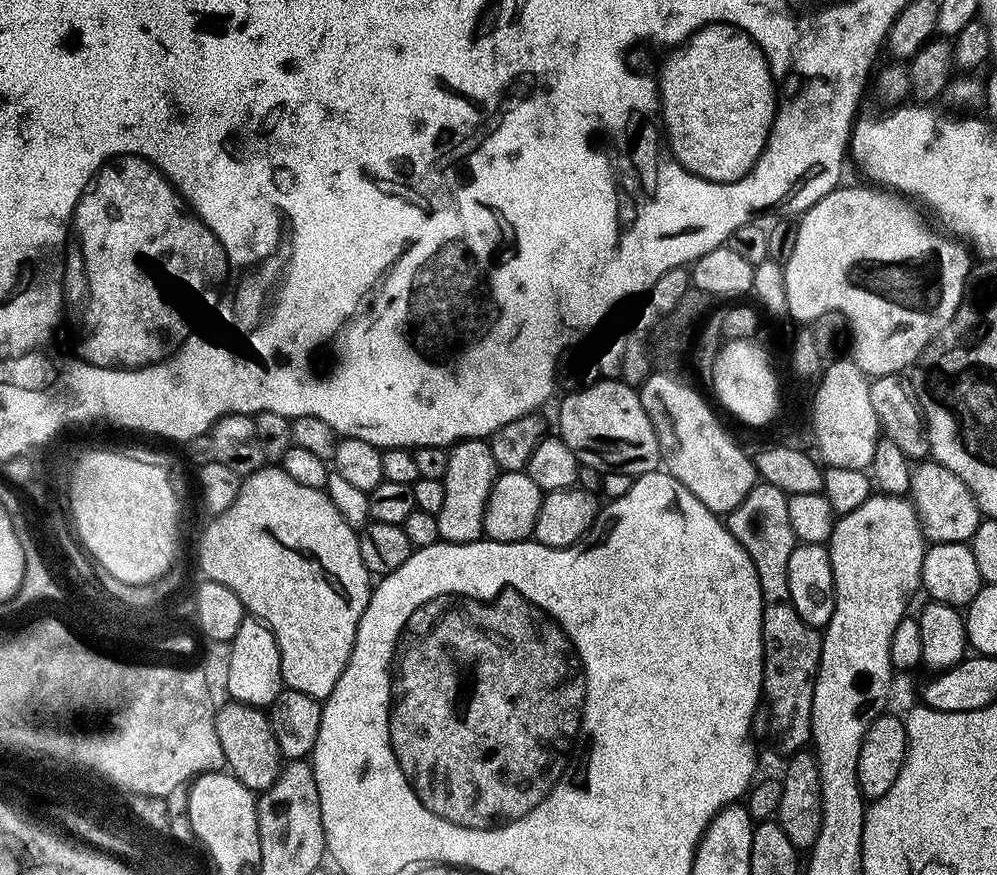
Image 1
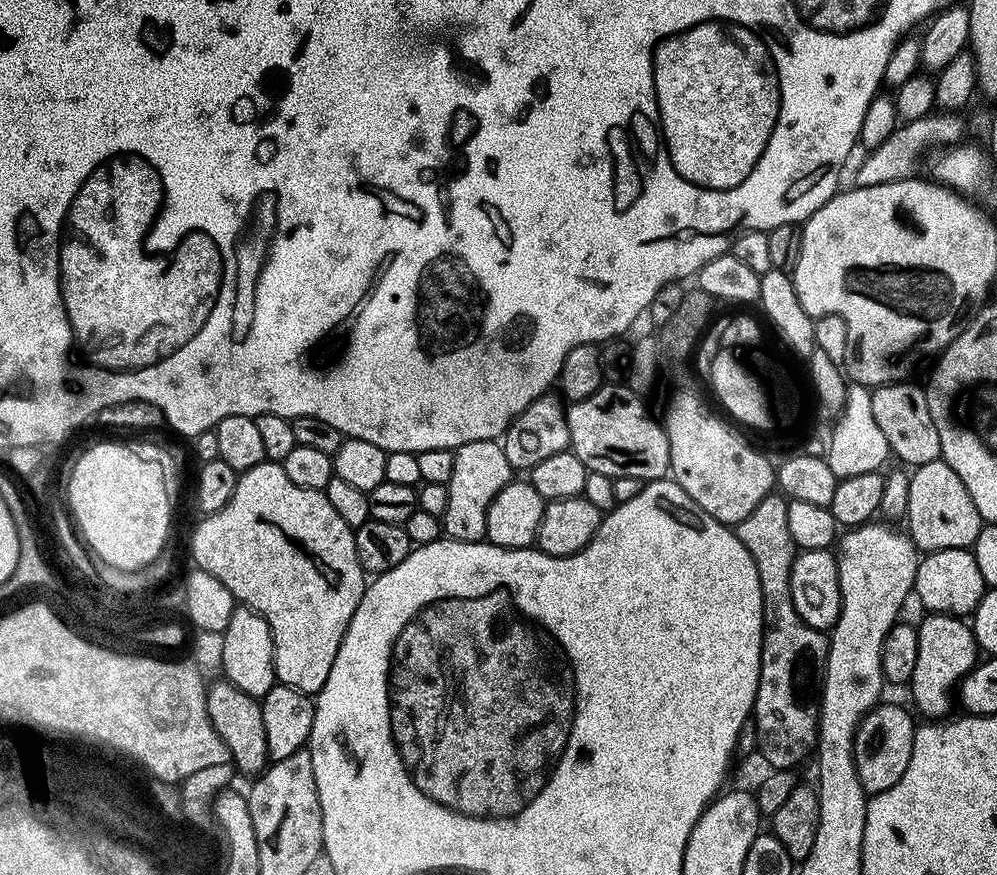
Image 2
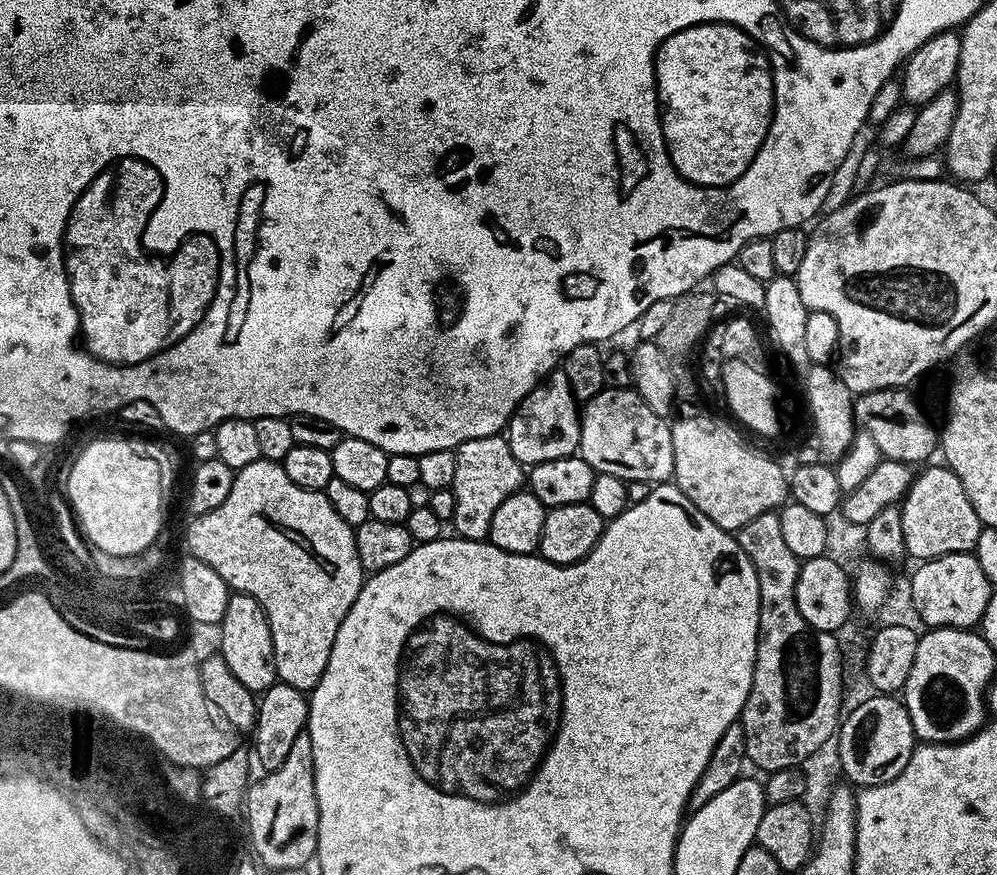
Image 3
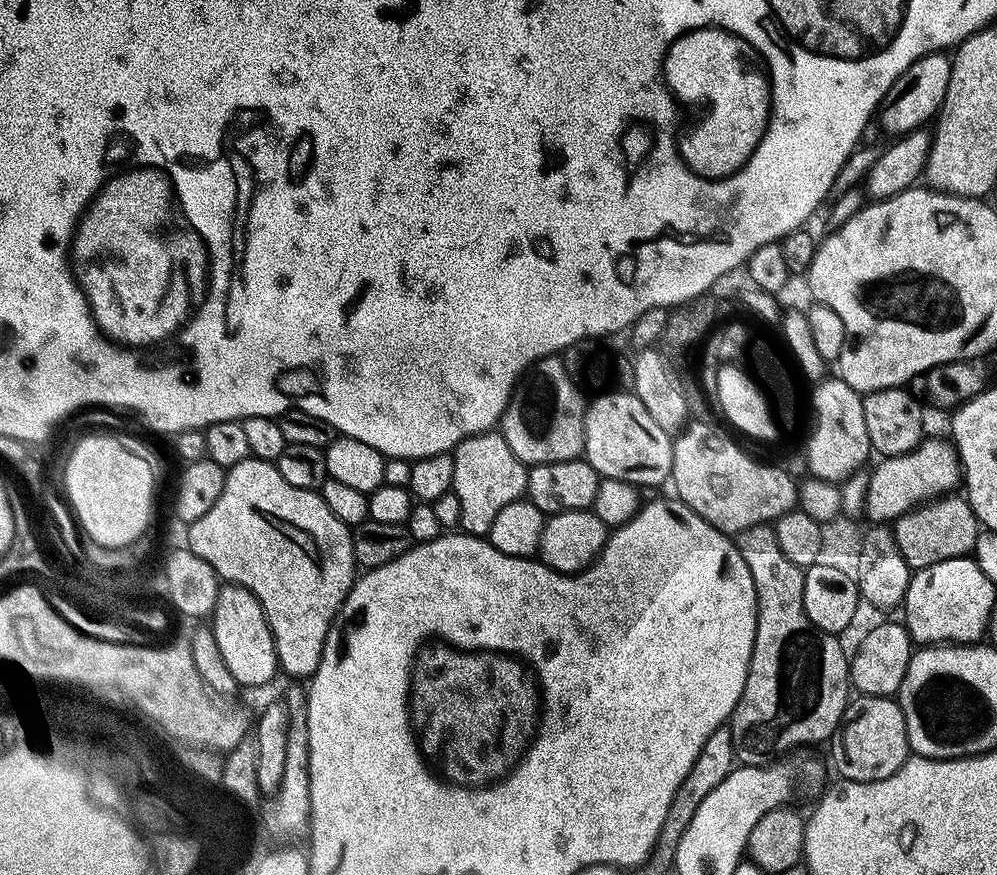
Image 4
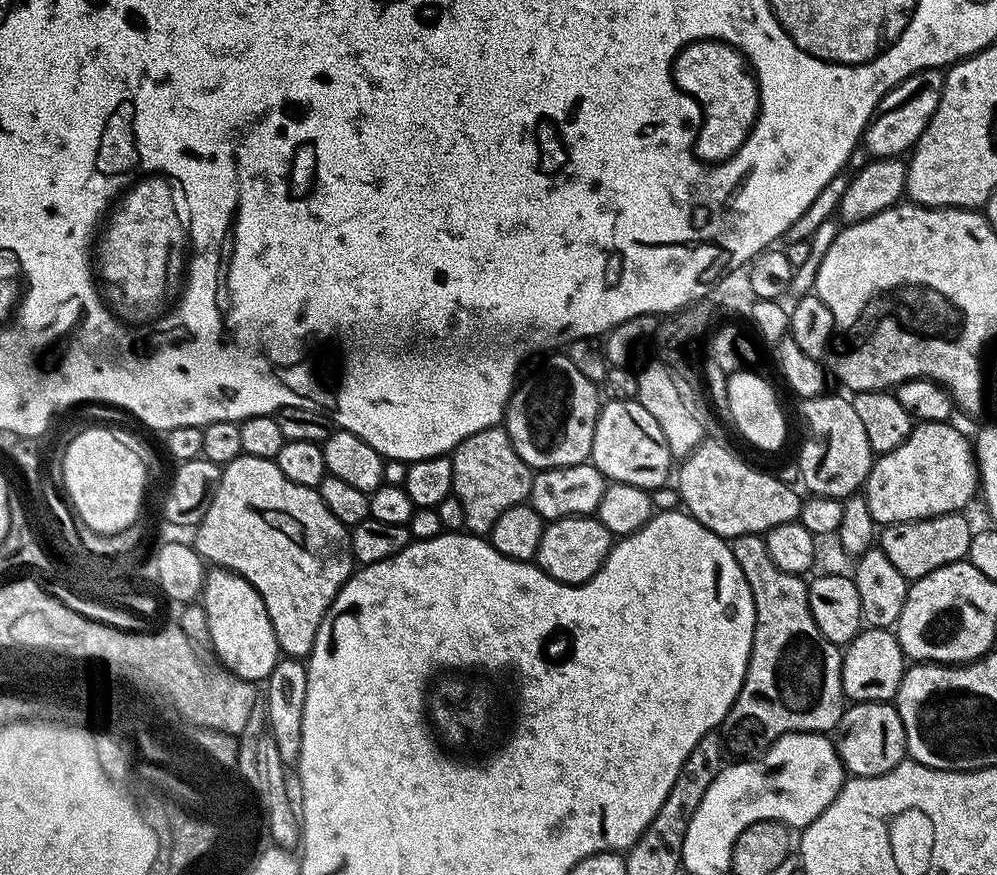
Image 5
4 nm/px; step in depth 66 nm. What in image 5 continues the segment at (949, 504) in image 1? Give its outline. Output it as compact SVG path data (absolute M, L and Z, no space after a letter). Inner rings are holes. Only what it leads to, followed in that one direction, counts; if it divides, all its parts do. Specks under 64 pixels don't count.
M947 512L925 520L885 524L878 532L878 547L908 582L922 578L947 564L959 564L970 550L974 525L960 512Z

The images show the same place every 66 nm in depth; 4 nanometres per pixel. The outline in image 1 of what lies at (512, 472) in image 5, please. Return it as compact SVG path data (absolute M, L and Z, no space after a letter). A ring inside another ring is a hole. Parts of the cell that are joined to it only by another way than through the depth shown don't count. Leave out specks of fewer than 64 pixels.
M484 438L461 440L451 445L448 457L450 467L443 478L446 498L442 502L442 510L436 515L438 534L445 544L469 544L484 536L484 511L498 475L498 467L491 443Z

